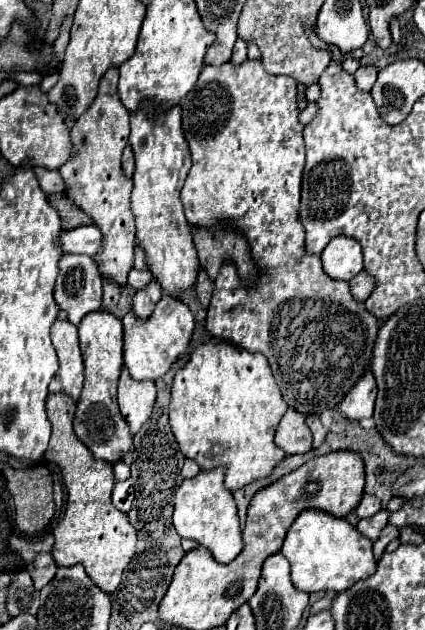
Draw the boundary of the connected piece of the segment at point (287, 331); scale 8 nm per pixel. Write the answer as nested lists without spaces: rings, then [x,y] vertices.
[[[251,59],[241,65],[233,65],[231,61],[219,67],[207,65],[179,105],[183,109],[183,133],[193,159],[181,189],[187,221],[195,227],[209,227],[217,219],[231,219],[233,227],[249,239],[251,253],[261,267],[261,283],[257,287],[241,285],[235,267],[229,263],[219,271],[207,313],[207,331],[215,337],[231,339],[247,351],[261,351],[273,369],[285,401],[293,409],[301,413],[321,413],[323,409],[335,407],[371,361],[379,327],[363,303],[351,297],[347,283],[327,279],[319,255],[305,253],[305,231],[297,217],[305,147],[295,79],[271,75],[259,61]]]

